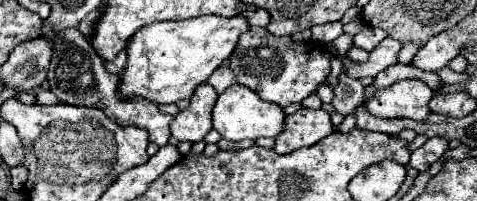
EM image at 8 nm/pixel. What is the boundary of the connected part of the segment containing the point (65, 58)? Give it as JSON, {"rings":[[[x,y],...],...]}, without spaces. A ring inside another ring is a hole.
{"rings":[[[49,23],[49,25],[41,27],[41,35],[53,47],[53,59],[51,59],[51,67],[49,67],[49,73],[47,73],[47,81],[51,85],[51,91],[59,97],[59,103],[99,107],[99,109],[105,111],[105,115],[109,119],[113,119],[119,125],[137,125],[137,127],[147,129],[150,142],[157,143],[159,147],[168,144],[173,117],[161,113],[157,103],[151,101],[151,99],[119,97],[121,75],[111,75],[105,69],[103,59],[95,53],[95,49],[91,49],[91,43],[85,39],[85,35],[79,29],[69,27],[69,29],[63,29],[63,31],[57,33],[53,29],[53,25]]]}

